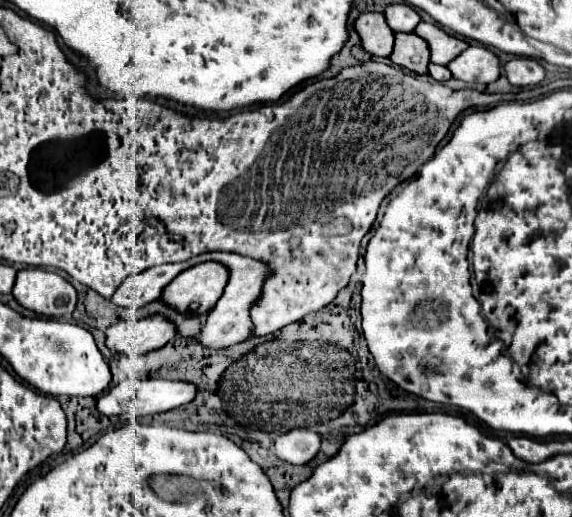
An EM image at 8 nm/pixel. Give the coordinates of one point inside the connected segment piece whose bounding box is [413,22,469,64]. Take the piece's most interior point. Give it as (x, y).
(444, 47)

